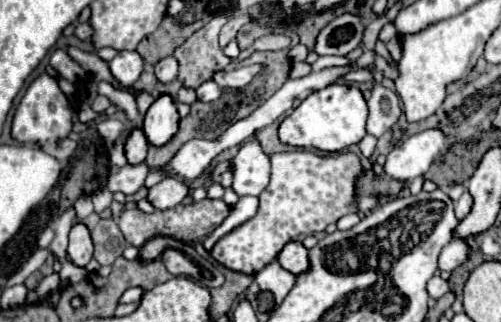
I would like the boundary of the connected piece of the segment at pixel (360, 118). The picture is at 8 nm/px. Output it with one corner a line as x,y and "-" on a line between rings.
334,83
316,93
308,95
282,123
278,129
280,141
292,147
302,149
320,149
320,151
342,151
350,145
360,143
366,135
366,117
368,107
362,91
356,85

